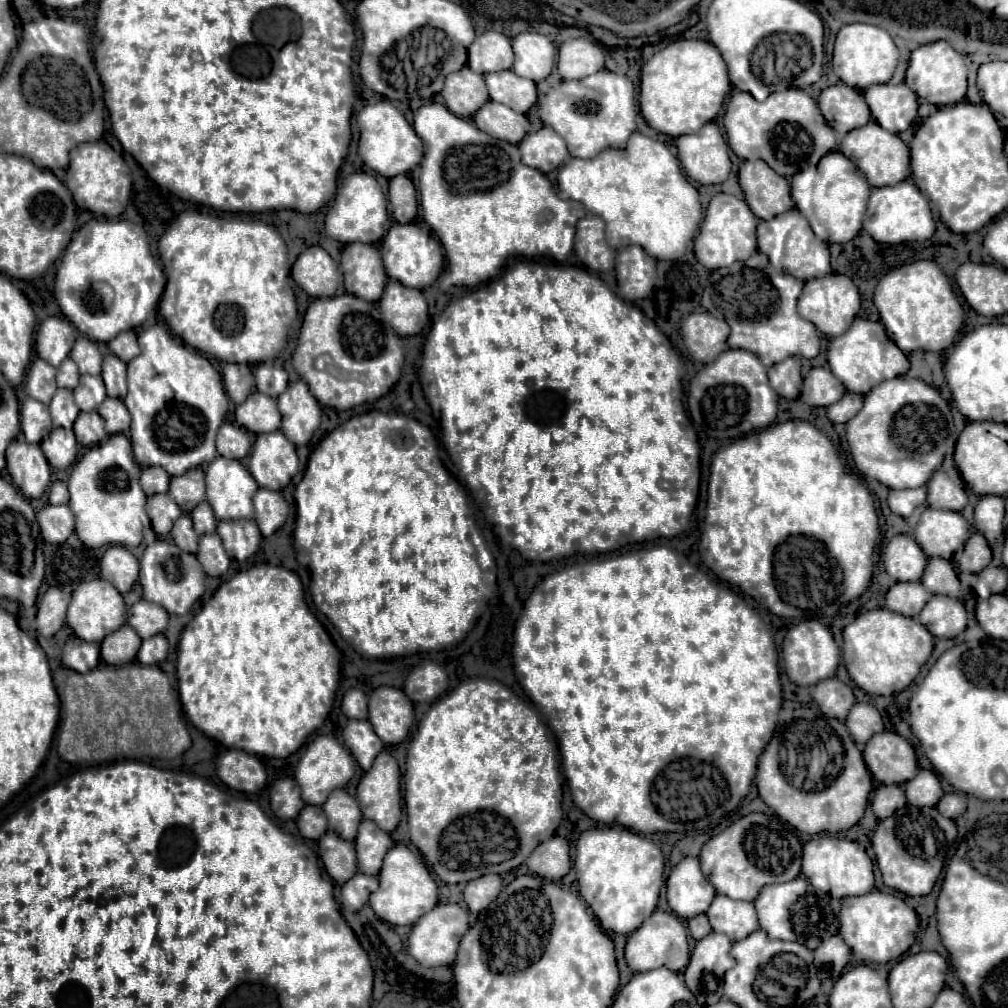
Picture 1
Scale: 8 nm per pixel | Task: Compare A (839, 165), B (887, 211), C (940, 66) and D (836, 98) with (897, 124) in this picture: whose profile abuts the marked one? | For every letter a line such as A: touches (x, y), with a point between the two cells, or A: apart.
A: apart
B: apart
C: touches (912, 90)
D: touches (867, 105)

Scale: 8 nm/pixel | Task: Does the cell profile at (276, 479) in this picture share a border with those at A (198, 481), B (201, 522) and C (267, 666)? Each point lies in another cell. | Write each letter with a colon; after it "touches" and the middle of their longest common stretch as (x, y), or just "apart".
A: apart
B: apart
C: apart

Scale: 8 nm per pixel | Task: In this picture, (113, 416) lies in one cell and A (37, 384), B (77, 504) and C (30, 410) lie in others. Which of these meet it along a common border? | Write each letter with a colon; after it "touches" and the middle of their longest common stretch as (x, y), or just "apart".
A: apart
B: touches (116, 433)
C: apart

